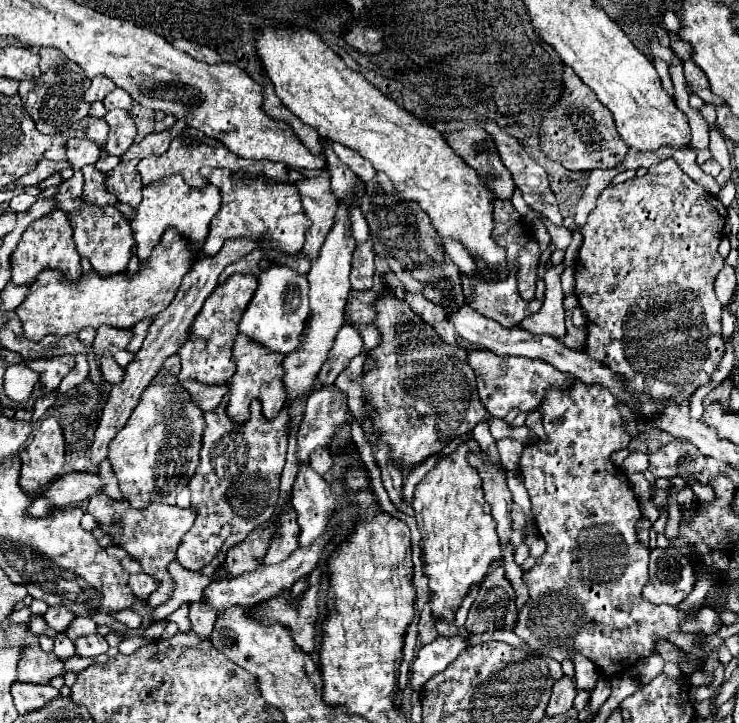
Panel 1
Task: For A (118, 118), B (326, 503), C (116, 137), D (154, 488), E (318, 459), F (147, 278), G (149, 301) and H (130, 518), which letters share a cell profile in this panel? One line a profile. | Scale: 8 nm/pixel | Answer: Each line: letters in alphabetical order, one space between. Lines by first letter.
A C
B
D
E
F G
H

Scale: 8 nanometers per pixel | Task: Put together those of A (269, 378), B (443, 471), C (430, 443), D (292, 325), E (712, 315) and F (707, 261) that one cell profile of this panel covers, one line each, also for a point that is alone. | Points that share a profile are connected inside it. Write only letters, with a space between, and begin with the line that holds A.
A
B
C
D
E F

